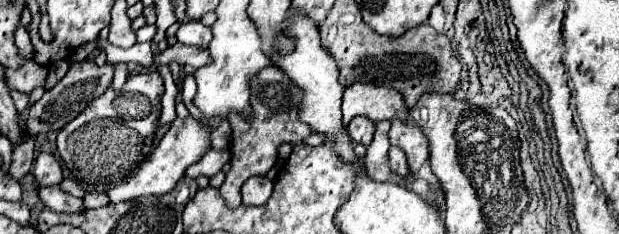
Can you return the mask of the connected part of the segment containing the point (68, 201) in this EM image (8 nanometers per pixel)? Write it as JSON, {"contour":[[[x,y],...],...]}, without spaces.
{"contour":[[[44,187],[38,191],[42,203],[56,213],[82,213],[86,207],[82,203],[82,199],[76,199],[68,193],[64,193],[60,187]]]}

